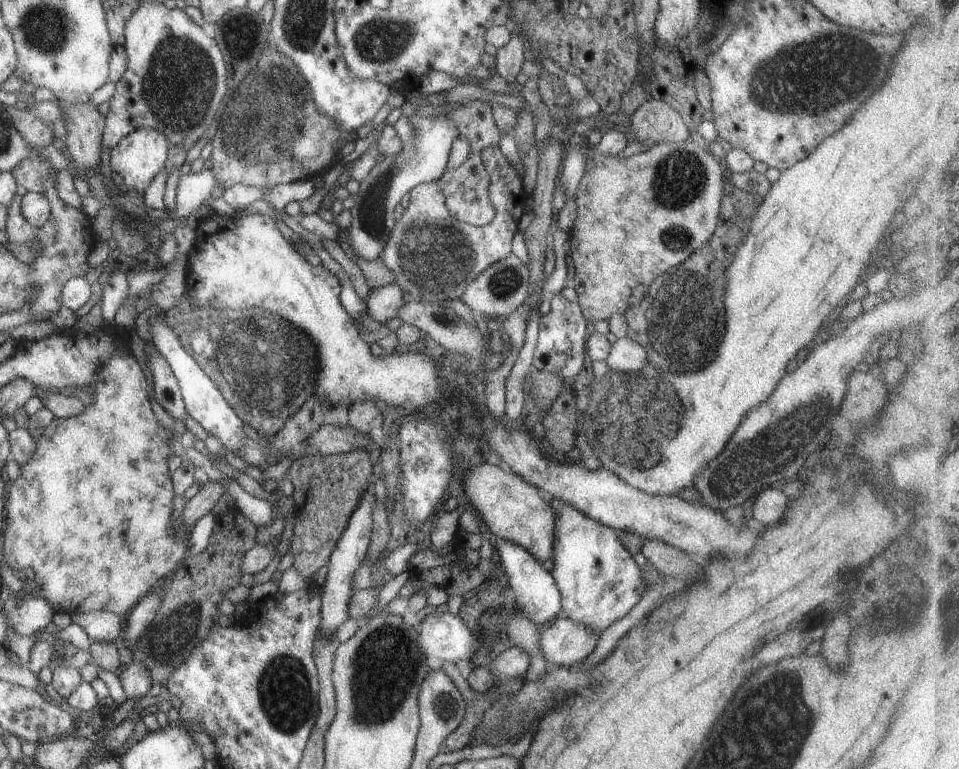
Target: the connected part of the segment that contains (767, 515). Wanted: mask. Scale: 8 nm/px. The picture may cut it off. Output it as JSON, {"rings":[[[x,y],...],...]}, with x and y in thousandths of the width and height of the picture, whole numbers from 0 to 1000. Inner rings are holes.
{"rings":[[[805,632],[788,642],[785,658],[786,674],[801,684],[803,679],[809,679],[815,671],[815,666],[820,666],[822,648],[814,633]]]}

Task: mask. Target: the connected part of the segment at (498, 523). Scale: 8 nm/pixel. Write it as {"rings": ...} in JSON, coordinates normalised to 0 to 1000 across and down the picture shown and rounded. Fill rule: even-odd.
{"rings":[[[505,601],[492,607],[485,616],[484,637],[484,648],[490,650],[509,687],[519,700],[540,706],[564,732],[577,726],[579,666],[574,648],[560,632],[548,627],[541,616],[525,605]]]}

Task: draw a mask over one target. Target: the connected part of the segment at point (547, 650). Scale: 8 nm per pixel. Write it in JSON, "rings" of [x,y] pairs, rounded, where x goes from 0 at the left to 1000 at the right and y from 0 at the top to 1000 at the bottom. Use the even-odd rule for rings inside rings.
{"rings":[[[583,802],[562,824],[571,867],[596,866],[611,856],[621,843],[626,824],[610,811]]]}

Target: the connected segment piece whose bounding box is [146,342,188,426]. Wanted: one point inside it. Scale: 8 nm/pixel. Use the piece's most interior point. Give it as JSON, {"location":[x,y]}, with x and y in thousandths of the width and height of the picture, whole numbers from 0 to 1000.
{"location":[175,511]}

